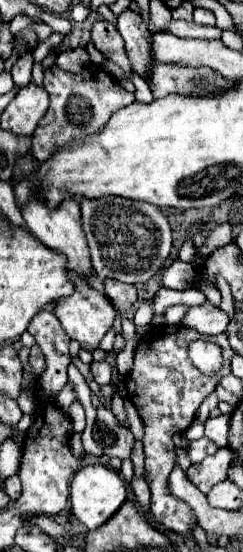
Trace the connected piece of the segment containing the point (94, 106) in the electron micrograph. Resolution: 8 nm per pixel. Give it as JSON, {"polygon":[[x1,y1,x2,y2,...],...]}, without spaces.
{"polygon":[[52,64,44,70,44,90,50,96,50,108,32,134,32,156,38,162,48,160,54,146,62,146,72,140,96,134,114,112,136,102,134,94,126,92,118,84,118,80,114,80,102,66,96,64,84,66,84,70,78,74,64,72,56,64]]}

